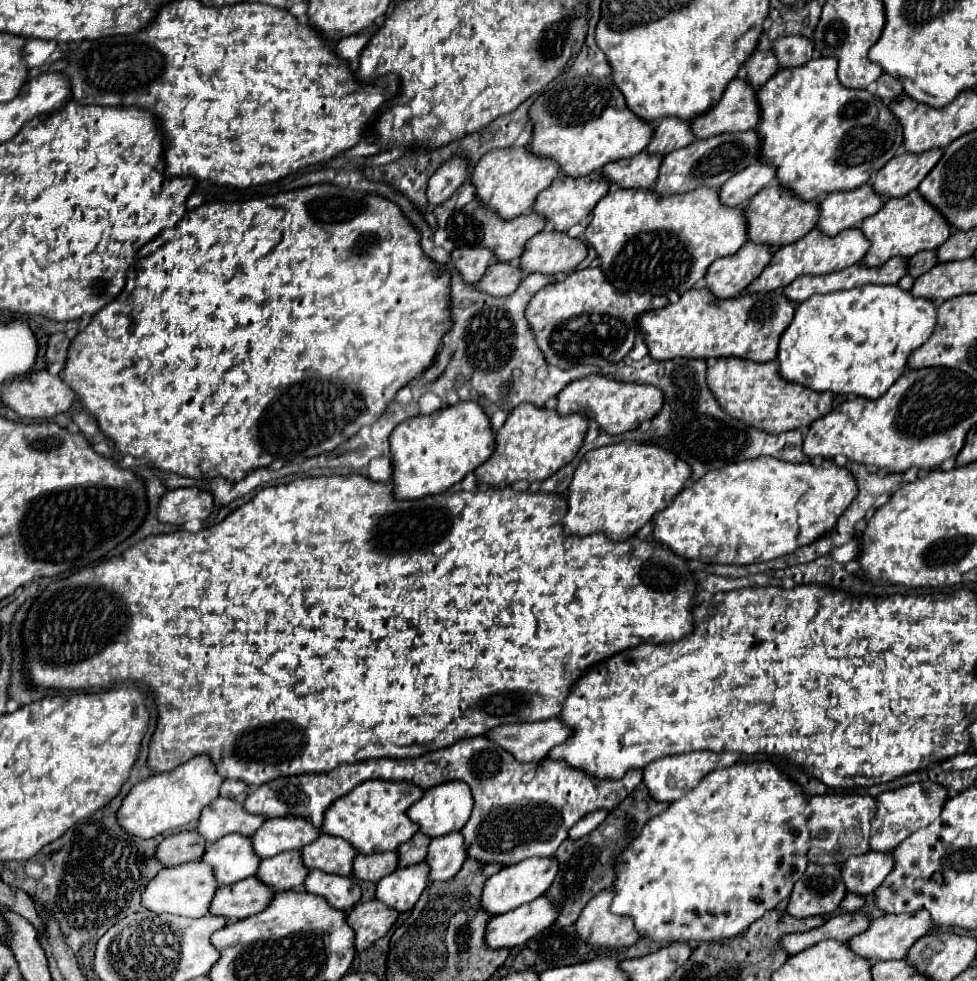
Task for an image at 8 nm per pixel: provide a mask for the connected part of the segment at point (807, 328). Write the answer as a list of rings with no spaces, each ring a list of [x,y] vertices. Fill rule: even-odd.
[[[865,284],[865,286],[859,286],[859,288],[851,288],[851,290],[837,290],[837,292],[829,292],[829,294],[817,294],[817,296],[811,296],[809,300],[805,300],[803,304],[797,306],[795,310],[795,318],[791,322],[791,326],[783,332],[781,336],[781,344],[779,344],[779,364],[781,364],[781,376],[785,380],[791,380],[791,382],[797,382],[801,386],[807,386],[811,390],[817,390],[817,392],[833,392],[833,394],[857,394],[857,396],[863,396],[863,398],[879,398],[881,394],[885,394],[889,390],[889,386],[893,386],[893,382],[905,372],[905,366],[907,366],[907,358],[913,350],[917,350],[921,344],[925,344],[929,340],[929,336],[933,334],[935,330],[935,324],[937,324],[937,302],[933,300],[927,300],[927,298],[917,298],[913,296],[911,292],[903,290],[899,284]]]

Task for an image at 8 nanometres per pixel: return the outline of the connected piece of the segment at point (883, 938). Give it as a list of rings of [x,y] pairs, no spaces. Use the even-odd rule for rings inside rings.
[[[921,910],[917,914],[887,914],[887,916],[871,920],[869,930],[851,938],[847,944],[851,946],[851,950],[857,950],[859,956],[869,958],[873,962],[877,962],[877,960],[899,960],[899,958],[905,958],[909,948],[931,930],[931,924],[933,924],[933,920],[929,918],[927,910]]]

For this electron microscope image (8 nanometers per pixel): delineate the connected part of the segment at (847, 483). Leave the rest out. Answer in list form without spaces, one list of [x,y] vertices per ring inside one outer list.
[[[761,456],[707,472],[701,480],[677,494],[661,514],[653,516],[653,538],[689,560],[701,560],[709,564],[767,562],[779,556],[787,556],[801,546],[809,546],[823,534],[831,532],[855,496],[857,482],[853,474],[847,468],[837,466],[833,460],[823,460],[819,466],[815,466],[811,462],[791,464]]]

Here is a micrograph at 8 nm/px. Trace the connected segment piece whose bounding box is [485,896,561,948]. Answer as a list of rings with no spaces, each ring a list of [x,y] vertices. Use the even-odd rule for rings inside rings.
[[[539,896],[533,904],[525,904],[507,914],[495,916],[487,926],[487,944],[491,948],[515,948],[531,940],[557,920],[557,902]]]

